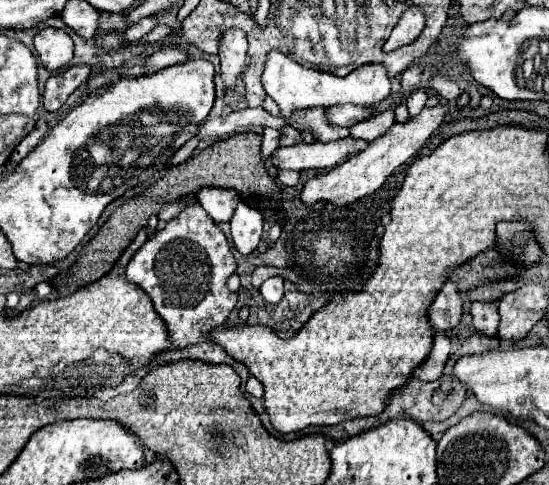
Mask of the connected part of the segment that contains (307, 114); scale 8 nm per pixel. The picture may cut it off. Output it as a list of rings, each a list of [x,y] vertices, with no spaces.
[[[308,108],[308,110],[294,110],[292,126],[298,132],[310,132],[316,142],[332,142],[350,136],[350,128],[336,128],[328,122],[324,108]]]

